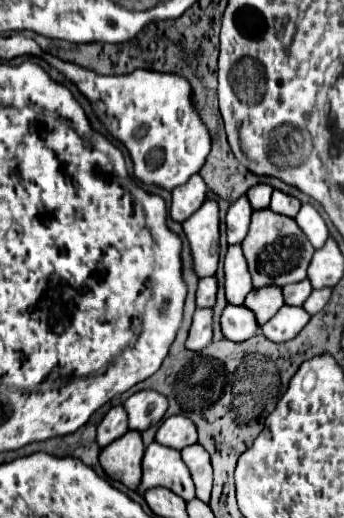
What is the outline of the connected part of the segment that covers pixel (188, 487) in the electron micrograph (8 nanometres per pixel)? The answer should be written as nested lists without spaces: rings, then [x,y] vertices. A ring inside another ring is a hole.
[[[151,442],[147,446],[139,494],[153,486],[165,486],[187,502],[195,498],[195,486],[179,450],[167,450],[167,446],[161,446],[159,442]]]

